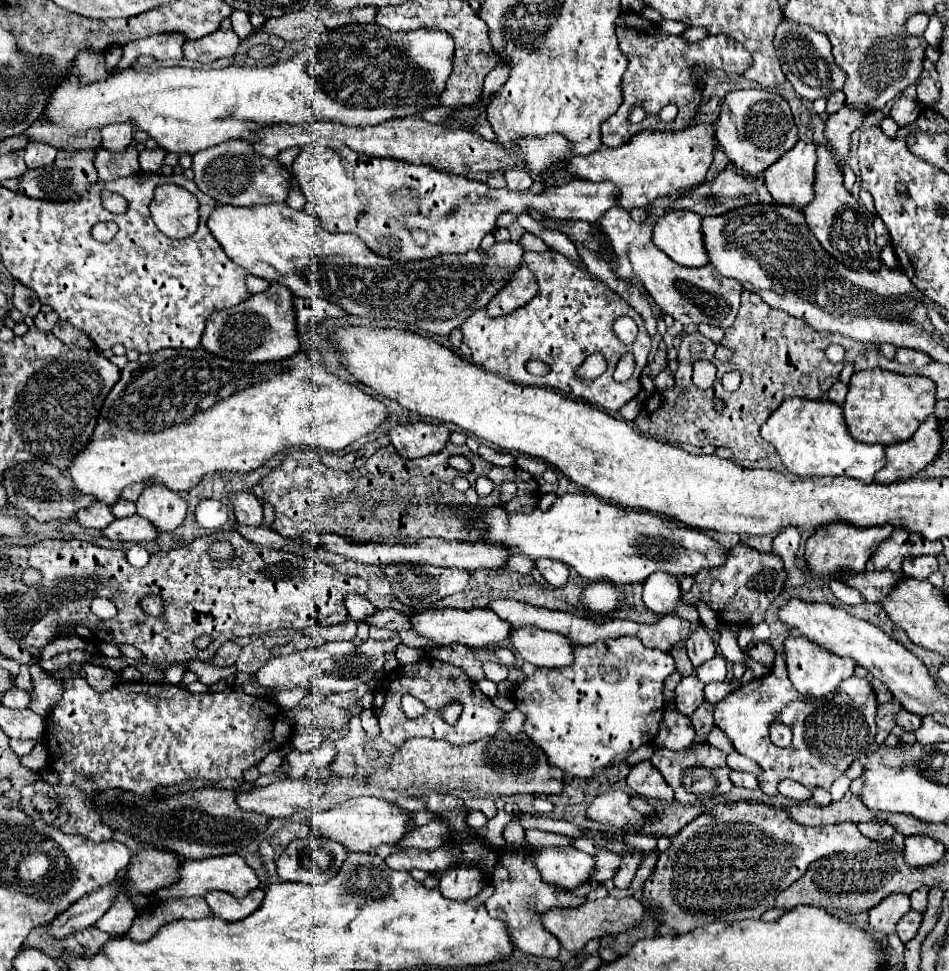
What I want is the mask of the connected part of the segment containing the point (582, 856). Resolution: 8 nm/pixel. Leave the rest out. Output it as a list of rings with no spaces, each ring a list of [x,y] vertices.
[[[573,846],[537,848],[537,866],[545,882],[575,890],[591,880],[595,858]]]

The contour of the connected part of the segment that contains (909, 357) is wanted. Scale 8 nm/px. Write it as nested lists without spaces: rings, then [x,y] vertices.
[[[897,350],[893,360],[899,362],[899,364],[911,364],[911,366],[927,366],[927,364],[931,364],[927,354],[917,352],[917,350]]]

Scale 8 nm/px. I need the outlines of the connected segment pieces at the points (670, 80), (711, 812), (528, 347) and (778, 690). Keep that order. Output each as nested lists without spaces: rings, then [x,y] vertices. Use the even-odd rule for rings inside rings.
[[[631,10],[621,12],[621,16],[617,18],[615,30],[617,30],[619,46],[629,58],[629,68],[623,76],[623,106],[619,106],[619,110],[607,122],[603,122],[601,132],[603,132],[603,144],[607,148],[623,146],[625,142],[629,142],[631,136],[635,136],[641,130],[661,128],[657,126],[659,110],[667,104],[675,104],[679,108],[679,114],[673,122],[667,122],[665,126],[675,126],[675,130],[689,126],[703,100],[703,84],[697,80],[697,74],[693,70],[695,66],[699,66],[705,72],[721,69],[726,73],[741,75],[753,62],[745,46],[735,42],[729,36],[709,36],[697,44],[691,44],[691,42],[685,42],[683,36],[663,34],[659,24],[653,24]],[[637,106],[645,108],[649,116],[639,124],[631,124],[627,116]]]
[[[727,802],[717,804],[695,820],[691,820],[685,828],[681,828],[673,838],[671,846],[659,854],[653,874],[647,878],[643,886],[643,898],[651,904],[653,910],[661,910],[655,918],[679,934],[693,932],[699,926],[711,922],[733,922],[743,918],[761,918],[763,912],[775,906],[775,898],[795,880],[799,880],[811,862],[833,854],[833,852],[863,852],[877,846],[891,846],[891,840],[877,842],[865,838],[859,828],[851,822],[833,824],[833,826],[801,826],[793,822],[787,812],[775,810],[765,804],[747,804],[747,802]]]
[[[557,250],[541,252],[525,252],[523,262],[535,272],[539,282],[539,292],[531,298],[525,306],[517,308],[515,312],[499,318],[487,316],[487,310],[477,310],[471,314],[459,330],[463,332],[463,344],[471,348],[471,358],[477,366],[485,368],[487,372],[497,372],[503,378],[509,378],[523,386],[539,386],[539,388],[553,388],[563,394],[575,394],[577,398],[591,402],[593,406],[601,406],[607,412],[617,412],[625,402],[637,396],[641,390],[641,370],[647,364],[647,356],[651,350],[651,338],[645,332],[643,318],[621,298],[617,296],[607,284],[597,278],[589,278],[589,272],[563,256]],[[619,316],[629,316],[637,322],[639,334],[633,344],[623,344],[615,332],[613,324]],[[593,352],[601,352],[607,360],[607,370],[597,380],[577,380],[575,370],[583,364],[587,356]],[[625,352],[633,352],[637,356],[637,366],[633,376],[619,384],[613,380],[615,366]],[[537,358],[549,364],[551,372],[543,378],[535,378],[525,370],[525,362]]]
[[[783,654],[775,656],[773,668],[767,676],[741,684],[723,702],[715,706],[715,726],[725,732],[741,756],[759,764],[759,790],[767,796],[777,796],[777,784],[785,778],[803,784],[809,790],[825,788],[845,774],[845,770],[867,754],[875,744],[875,714],[877,698],[865,678],[851,676],[827,698],[803,698],[787,678]],[[783,722],[793,730],[789,748],[779,748],[769,740],[769,724]]]

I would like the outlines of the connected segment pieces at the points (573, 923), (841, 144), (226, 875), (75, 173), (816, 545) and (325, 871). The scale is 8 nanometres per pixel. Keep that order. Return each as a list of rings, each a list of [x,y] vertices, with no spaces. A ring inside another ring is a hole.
[[[633,896],[627,898],[601,898],[601,900],[587,900],[583,906],[579,908],[555,908],[543,914],[541,922],[547,928],[547,932],[551,932],[565,950],[569,952],[579,952],[589,940],[593,938],[603,938],[607,934],[621,934],[627,932],[631,928],[637,928],[639,922],[643,920],[647,912],[647,906],[641,904],[639,900],[635,900]]]
[[[841,108],[825,120],[825,138],[841,172],[845,164],[849,164],[851,134],[861,126],[861,122],[863,114],[853,108]]]
[[[233,854],[233,856],[215,856],[215,858],[205,858],[205,860],[185,860],[185,864],[181,868],[181,882],[171,886],[171,888],[163,888],[155,894],[161,900],[189,898],[189,896],[201,896],[203,898],[211,890],[221,890],[221,892],[227,892],[235,898],[243,898],[253,888],[259,888],[259,886],[261,886],[261,882],[259,882],[255,870],[249,868],[241,856]]]
[[[61,150],[51,166],[27,170],[21,178],[3,180],[1,186],[9,188],[13,192],[25,194],[29,198],[39,198],[39,200],[79,198],[79,194],[83,194],[83,190],[87,190],[87,186],[91,186],[91,182],[97,180],[97,170],[93,166],[93,158],[95,158],[95,150],[71,150],[71,152]]]
[[[833,522],[823,530],[817,530],[809,542],[807,542],[807,564],[809,570],[813,572],[813,578],[825,576],[825,578],[835,578],[835,570],[839,570],[839,566],[847,566],[847,570],[865,570],[867,560],[871,558],[871,554],[877,550],[877,546],[887,540],[893,532],[891,524],[885,526],[871,526],[867,530],[859,530],[857,526],[847,526],[847,522]]]
[[[297,838],[277,858],[277,874],[283,882],[325,884],[347,858],[347,850],[323,838]]]

